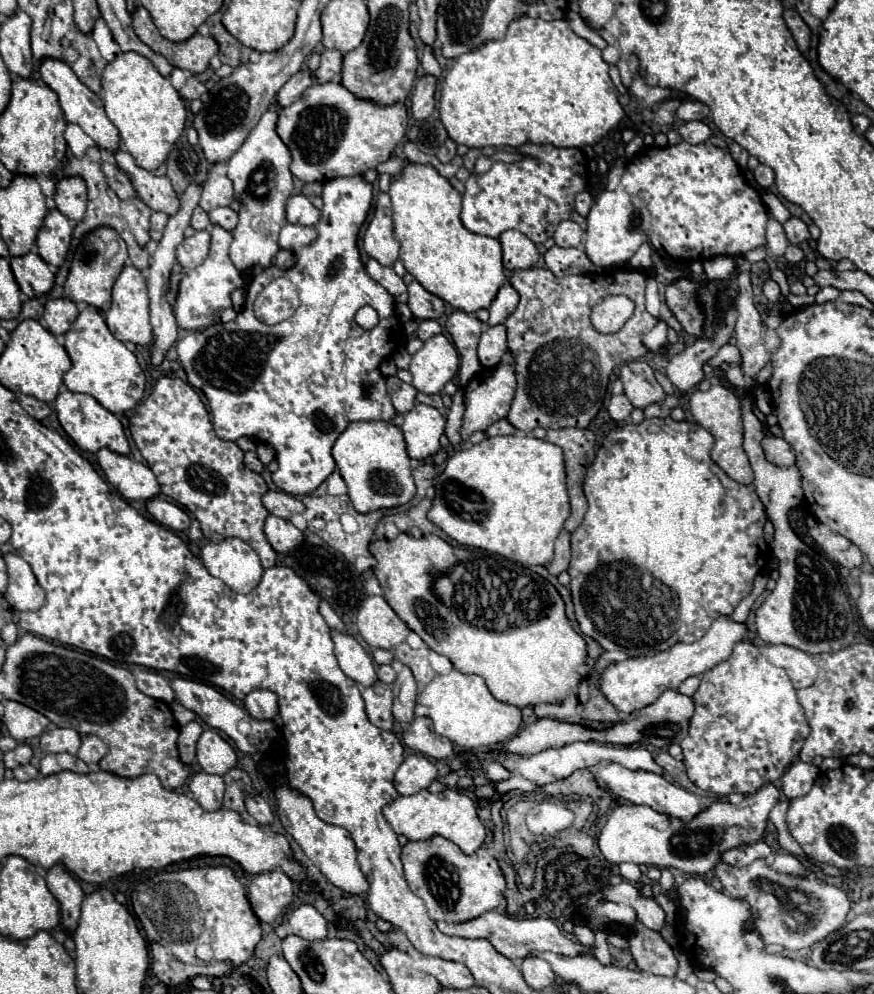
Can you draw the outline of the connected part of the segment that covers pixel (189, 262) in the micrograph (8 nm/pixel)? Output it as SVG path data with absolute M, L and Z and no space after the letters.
M197 231L193 237L185 239L177 247L177 261L185 269L193 269L193 267L201 265L209 253L209 241L211 241L211 237L207 231Z

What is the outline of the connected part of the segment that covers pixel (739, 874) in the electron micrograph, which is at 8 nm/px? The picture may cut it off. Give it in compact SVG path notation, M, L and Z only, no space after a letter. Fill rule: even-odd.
M765 859L753 861L743 869L735 869L719 861L719 865L715 867L715 877L719 877L727 895L745 899L751 905L753 929L759 931L763 941L767 945L779 943L789 951L807 949L825 939L829 933L841 929L851 907L847 895L841 889L823 885L811 877L791 877L777 873L765 863ZM779 889L783 893L779 893Z

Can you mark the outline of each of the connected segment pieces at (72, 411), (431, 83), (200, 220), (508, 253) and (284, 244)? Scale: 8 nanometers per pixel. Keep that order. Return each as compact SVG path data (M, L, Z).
M61 391L55 399L55 409L57 409L57 417L61 427L65 429L65 433L73 439L73 443L81 449L81 451L91 451L97 453L99 449L107 447L119 455L129 455L129 441L125 437L123 425L121 421L107 411L103 405L99 405L91 395L81 395L81 393L73 393L73 391Z
M423 75L417 79L415 91L411 95L411 113L415 119L427 119L435 109L435 87L437 77Z
M197 207L197 209L193 211L191 227L193 227L193 229L207 229L207 225L209 225L209 215L207 215L207 211L203 211L201 207Z
M511 229L511 231L501 233L499 243L503 247L503 265L509 271L529 269L539 259L539 251L535 243L529 237L525 237L521 231Z
M285 223L281 229L281 235L279 235L279 247L289 249L289 251L295 251L303 245L309 245L311 241L315 241L315 229L305 227L305 225Z

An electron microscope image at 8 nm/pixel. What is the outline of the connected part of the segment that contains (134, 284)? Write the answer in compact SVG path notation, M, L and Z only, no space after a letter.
M127 263L121 271L121 275L117 277L115 285L113 285L113 301L111 301L111 309L105 313L105 323L111 329L113 337L119 341L131 341L137 345L149 345L153 341L153 333L151 333L151 325L149 325L149 305L147 305L147 285L145 285L145 277L143 273L133 267L131 263Z

